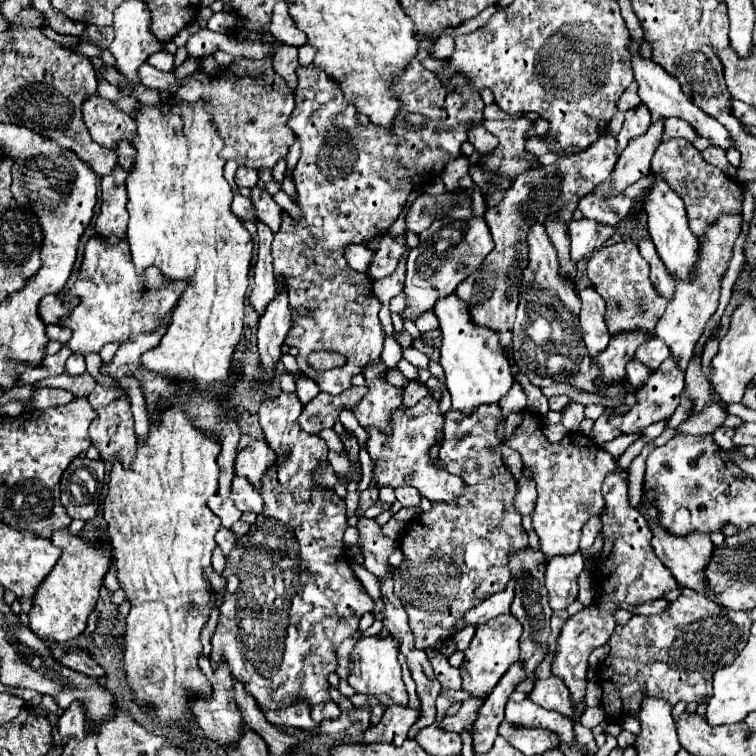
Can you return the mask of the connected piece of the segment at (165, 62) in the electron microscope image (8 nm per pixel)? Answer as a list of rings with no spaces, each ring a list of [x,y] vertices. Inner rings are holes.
[[[157,51],[155,55],[151,55],[151,59],[147,59],[149,65],[161,69],[161,71],[171,71],[173,67],[173,55],[165,53],[165,51]]]

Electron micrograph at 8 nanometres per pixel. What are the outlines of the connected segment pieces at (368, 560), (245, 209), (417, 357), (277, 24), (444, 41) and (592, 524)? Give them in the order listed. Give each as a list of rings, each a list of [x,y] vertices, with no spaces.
[[[361,517],[357,523],[357,529],[361,531],[361,549],[365,557],[365,567],[377,575],[379,579],[391,577],[393,567],[389,565],[389,555],[395,551],[397,541],[387,539],[381,535],[381,527],[375,523],[375,519]]]
[[[235,195],[233,197],[233,205],[231,205],[231,211],[239,217],[239,219],[243,219],[243,223],[245,223],[245,227],[247,227],[247,231],[249,233],[255,233],[257,231],[257,221],[255,221],[255,207],[253,207],[253,203],[249,203],[249,197],[243,197],[243,195]]]
[[[403,347],[403,357],[415,367],[427,367],[429,365],[429,357],[425,353],[417,351],[415,347]]]
[[[277,3],[273,9],[273,21],[271,21],[271,33],[277,41],[285,45],[295,45],[301,47],[307,43],[307,37],[299,27],[295,27],[295,21],[289,15],[289,3]]]
[[[441,35],[435,41],[433,49],[429,49],[429,53],[431,53],[431,57],[451,57],[453,47],[455,47],[455,39],[451,39],[451,35]]]
[[[591,517],[587,521],[587,525],[583,527],[583,537],[581,537],[581,543],[579,543],[581,551],[589,549],[595,543],[595,539],[599,537],[599,533],[601,533],[601,519],[599,517]]]

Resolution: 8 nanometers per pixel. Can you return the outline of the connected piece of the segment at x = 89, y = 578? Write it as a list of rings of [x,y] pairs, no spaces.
[[[69,527],[55,531],[51,541],[55,541],[63,555],[35,593],[33,609],[29,611],[29,625],[31,631],[35,631],[39,637],[51,639],[55,643],[65,643],[81,635],[87,627],[87,617],[99,599],[99,589],[109,571],[111,549],[105,533],[99,539],[87,541],[81,535],[71,535]]]

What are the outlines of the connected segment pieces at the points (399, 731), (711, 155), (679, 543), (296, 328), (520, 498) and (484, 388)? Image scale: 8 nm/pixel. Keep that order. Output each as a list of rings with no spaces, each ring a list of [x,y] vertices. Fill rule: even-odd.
[[[393,705],[387,707],[381,721],[373,725],[369,731],[365,731],[361,743],[391,743],[391,745],[401,745],[407,739],[407,731],[411,725],[417,721],[419,711]]]
[[[709,146],[701,153],[707,163],[711,163],[711,165],[715,165],[719,167],[719,169],[723,169],[723,171],[725,171],[727,175],[735,177],[735,167],[731,167],[731,165],[729,165],[729,161],[725,159],[725,151],[723,151],[723,149],[719,149],[719,147]]]
[[[643,503],[639,505],[639,511],[647,517],[649,521],[649,527],[653,531],[653,539],[651,539],[651,545],[655,549],[655,555],[671,569],[673,577],[677,579],[677,583],[681,587],[691,587],[693,591],[699,591],[699,595],[709,595],[709,583],[707,583],[707,577],[705,577],[705,569],[707,569],[707,563],[711,561],[711,555],[715,551],[715,545],[711,543],[709,535],[699,535],[699,533],[689,533],[685,537],[675,537],[671,535],[669,531],[661,529],[657,523],[655,523],[655,515],[657,511],[653,507],[645,507]]]
[[[413,59],[413,63],[407,67],[405,75],[403,75],[401,81],[397,83],[397,91],[403,93],[403,97],[401,97],[401,111],[421,113],[427,121],[425,121],[423,127],[417,127],[417,125],[411,125],[411,123],[407,123],[407,127],[397,127],[397,123],[395,123],[393,129],[383,129],[383,127],[361,127],[359,121],[357,121],[357,109],[355,109],[355,105],[347,103],[347,101],[341,97],[341,93],[339,93],[335,81],[331,81],[323,71],[319,71],[319,69],[313,67],[313,65],[309,65],[309,67],[299,67],[299,69],[297,69],[295,109],[293,109],[293,113],[291,113],[287,125],[295,131],[295,135],[297,135],[297,139],[299,139],[299,143],[301,143],[301,159],[299,159],[299,163],[297,163],[297,167],[295,167],[295,171],[293,171],[293,183],[295,183],[295,187],[297,187],[297,205],[301,207],[305,219],[303,219],[303,221],[295,221],[295,219],[291,219],[289,215],[283,215],[283,225],[281,225],[281,229],[277,231],[277,235],[275,235],[275,239],[273,239],[271,253],[273,253],[275,275],[283,275],[283,277],[287,279],[289,303],[291,303],[291,311],[293,311],[293,327],[291,327],[291,331],[289,331],[285,343],[287,343],[289,347],[297,347],[297,349],[299,349],[299,355],[297,355],[299,371],[301,371],[303,375],[311,377],[311,379],[321,387],[321,391],[325,391],[325,393],[339,395],[341,391],[345,391],[347,387],[351,387],[351,377],[353,377],[353,375],[361,373],[361,369],[363,369],[365,365],[377,363],[377,361],[379,361],[381,351],[383,351],[383,339],[385,339],[385,333],[383,333],[383,329],[381,329],[381,321],[379,321],[379,317],[377,317],[381,305],[379,305],[377,297],[373,295],[373,279],[371,279],[369,275],[359,275],[357,271],[351,271],[351,267],[347,265],[347,261],[345,261],[345,257],[343,257],[343,249],[345,249],[347,245],[351,245],[351,243],[363,243],[363,241],[367,241],[367,239],[375,239],[375,237],[383,235],[383,233],[389,229],[389,225],[399,217],[399,213],[401,213],[401,209],[403,209],[403,205],[405,205],[409,193],[411,193],[415,187],[427,185],[429,181],[437,179],[437,177],[441,175],[445,163],[461,155],[461,145],[467,141],[467,129],[469,129],[467,125],[469,125],[469,121],[477,121],[477,123],[483,121],[483,107],[485,107],[485,103],[483,103],[481,95],[479,95],[477,91],[471,91],[471,87],[467,87],[467,83],[463,83],[463,75],[455,75],[453,83],[455,83],[455,91],[443,91],[443,83],[439,83],[439,79],[435,79],[435,73],[433,73],[433,71],[427,71],[427,69],[421,65],[421,61]],[[313,351],[333,351],[333,353],[339,353],[339,355],[343,355],[343,357],[347,359],[347,363],[345,363],[343,367],[335,367],[335,369],[329,369],[329,371],[317,371],[317,369],[313,369],[313,367],[307,363],[307,357],[309,357]]]
[[[525,469],[521,481],[517,483],[515,509],[517,509],[523,517],[525,517],[525,515],[533,515],[533,511],[535,511],[535,497],[537,497],[535,485],[531,483],[531,475],[529,475],[529,471]]]
[[[457,295],[439,299],[433,309],[443,331],[439,363],[443,365],[445,385],[451,393],[451,409],[461,411],[463,415],[471,415],[481,405],[499,403],[515,383],[511,375],[511,363],[503,357],[499,335],[485,327],[477,327],[467,313],[467,305],[457,299]]]

